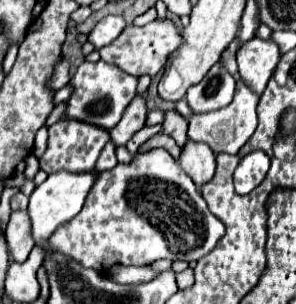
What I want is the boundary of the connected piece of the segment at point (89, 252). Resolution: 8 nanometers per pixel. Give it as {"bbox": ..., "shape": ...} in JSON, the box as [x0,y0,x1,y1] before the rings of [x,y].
{"bbox":[49,148,225,272],"shape":[[[163,148],[135,154],[131,164],[101,172],[83,210],[49,238],[51,252],[63,252],[83,268],[107,272],[111,266],[147,266],[157,260],[199,260],[209,254],[225,226],[207,208],[193,180]]]}

